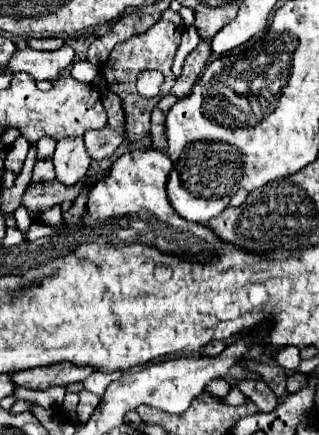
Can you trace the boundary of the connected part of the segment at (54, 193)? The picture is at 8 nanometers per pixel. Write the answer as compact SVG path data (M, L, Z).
M84 178L80 184L72 188L64 188L64 184L60 184L58 180L30 182L22 194L22 206L32 214L40 214L62 202L72 202L78 196L82 184L92 184L92 180Z

